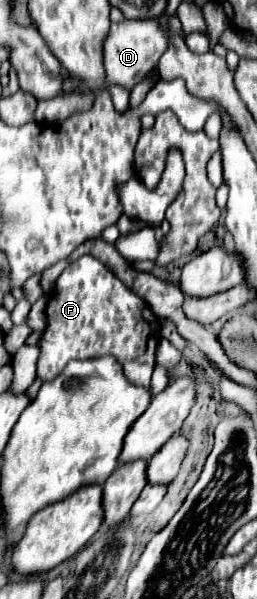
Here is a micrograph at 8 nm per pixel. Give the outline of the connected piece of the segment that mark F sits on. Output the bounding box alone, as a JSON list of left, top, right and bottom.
[37,256,159,386]

